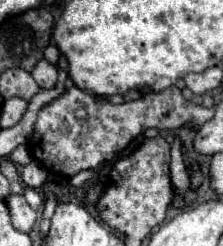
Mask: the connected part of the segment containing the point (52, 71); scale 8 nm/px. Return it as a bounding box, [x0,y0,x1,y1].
[32,59,58,89]

